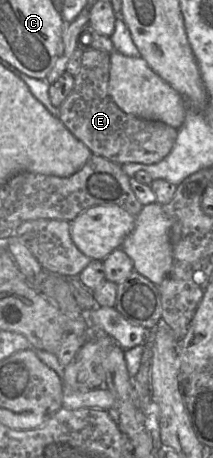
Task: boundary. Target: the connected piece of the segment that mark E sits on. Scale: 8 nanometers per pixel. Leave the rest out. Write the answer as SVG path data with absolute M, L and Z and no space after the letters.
M97 49L84 51L80 69L74 76L74 87L58 108L58 118L92 154L120 165L160 162L172 150L178 129L161 121L147 120L123 112L108 93L109 73L109 53Z

